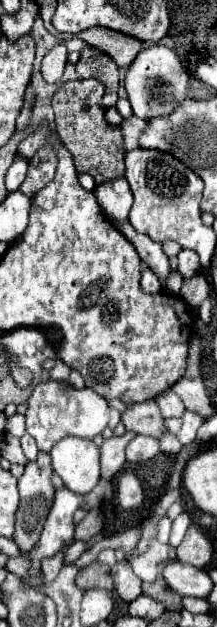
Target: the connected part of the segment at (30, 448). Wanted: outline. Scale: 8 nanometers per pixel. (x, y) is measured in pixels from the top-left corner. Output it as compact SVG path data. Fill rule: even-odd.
M24 434L24 436L20 438L20 442L22 442L22 450L24 450L26 460L28 460L28 462L32 462L32 460L38 456L38 446L36 446L34 438L32 438L30 434Z

